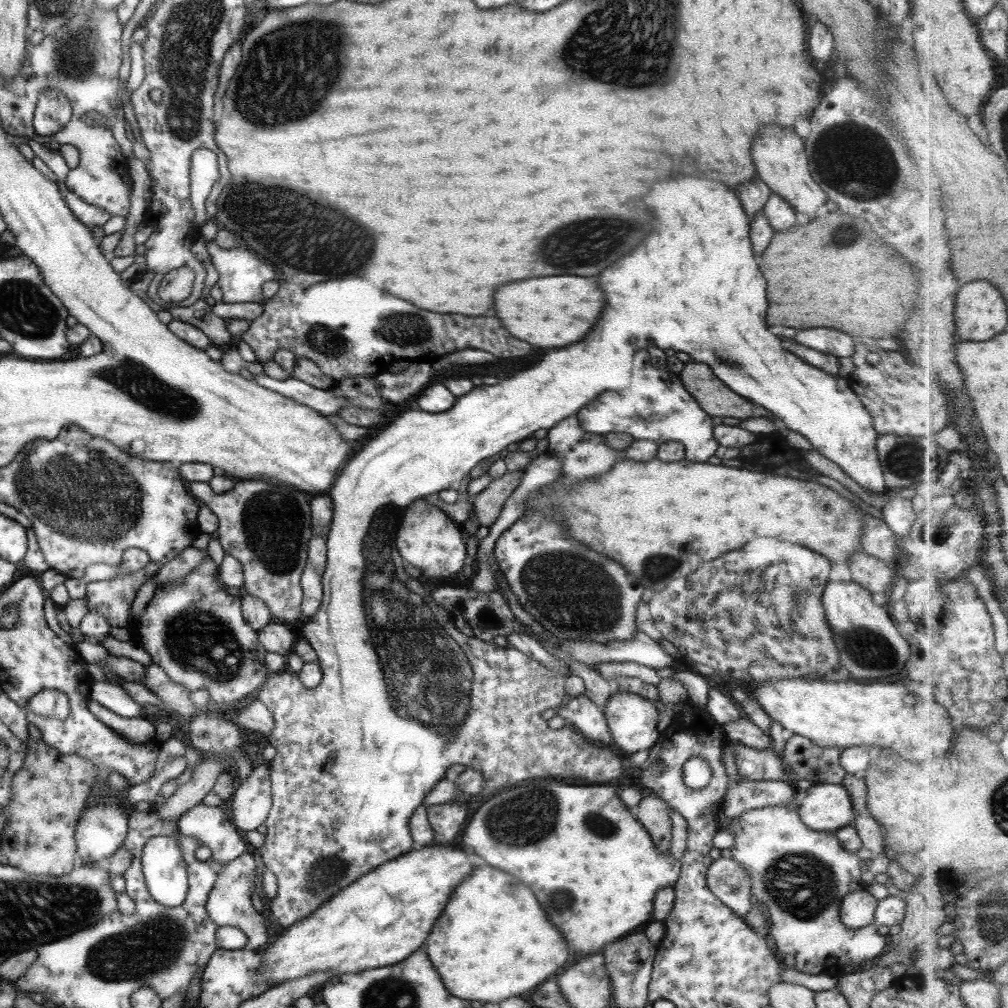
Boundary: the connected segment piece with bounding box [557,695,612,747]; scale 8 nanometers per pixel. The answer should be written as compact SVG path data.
M586 696L567 697L566 703L560 705L557 715L567 720L589 742L608 747L612 741L603 710Z

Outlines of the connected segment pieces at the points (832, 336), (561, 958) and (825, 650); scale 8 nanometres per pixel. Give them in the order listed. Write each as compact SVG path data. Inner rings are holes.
M809 328L809 330L801 330L799 334L795 334L793 340L807 348L813 348L813 350L819 350L823 354L831 354L837 358L845 358L854 353L851 338L839 330Z
M491 866L475 868L451 892L443 914L435 920L431 934L425 940L425 950L449 994L463 1000L479 1000L492 1004L498 1004L519 994L526 995L527 990L531 990L547 976L551 976L553 972L556 974L565 967L569 963L565 962L567 958L569 961L573 959L561 934L555 928L551 928L551 922L543 914L531 890L523 886L517 878L511 878L509 874Z
M753 538L751 542L743 544L741 548L723 554L721 558L701 563L697 570L691 571L681 578L671 579L667 586L663 587L663 590L653 592L653 596L646 605L655 629L665 640L671 642L682 656L692 662L699 662L699 664L705 664L705 666L709 666L714 670L720 670L723 674L731 676L731 678L765 682L775 680L775 678L797 678L799 676L811 676L811 674L813 676L825 676L825 674L831 674L831 672L835 672L840 667L839 652L835 649L831 630L825 621L823 605L821 604L821 594L825 584L828 582L829 565L830 562L823 556L819 556L819 554L807 550L807 548L795 546L791 542L777 542L775 538Z

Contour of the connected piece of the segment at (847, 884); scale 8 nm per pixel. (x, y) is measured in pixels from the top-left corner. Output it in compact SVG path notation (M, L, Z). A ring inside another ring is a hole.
M791 798L791 801L785 805L777 805L777 806L767 806L760 809L751 809L747 810L745 813L739 814L737 818L731 819L727 818L725 814L723 814L723 806L722 804L717 804L715 806L715 810L713 810L713 815L715 815L715 819L717 819L717 825L719 825L719 830L727 830L733 834L733 846L729 848L731 852L731 859L733 861L739 863L747 875L749 875L749 881L751 881L751 898L755 898L757 902L761 902L761 904L765 904L767 907L767 912L769 912L769 924L773 926L769 926L766 930L767 940L771 940L774 942L773 945L776 946L777 952L782 957L787 956L787 954L794 954L795 964L793 964L793 968L797 972L805 973L805 974L823 974L824 976L833 977L835 980L837 978L847 975L854 966L858 968L869 968L869 964L872 961L875 961L877 957L879 957L886 949L887 944L889 943L887 935L880 935L876 931L876 926L874 923L868 924L867 926L863 926L861 928L849 929L839 921L839 905L841 904L841 899L843 896L847 895L847 893L857 890L859 888L863 888L864 885L859 880L859 861L862 857L862 853L858 852L847 852L837 840L837 837L833 832L817 832L815 830L808 829L807 826L801 822L798 815L798 804L795 799Z

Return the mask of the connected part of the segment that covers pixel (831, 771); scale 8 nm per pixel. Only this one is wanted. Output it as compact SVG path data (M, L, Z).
M793 734L784 743L780 759L784 768L795 772L795 780L809 780L812 784L840 784L846 775L839 765L842 749L820 747L808 738Z

